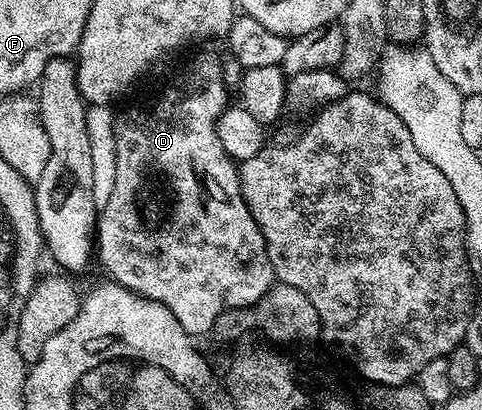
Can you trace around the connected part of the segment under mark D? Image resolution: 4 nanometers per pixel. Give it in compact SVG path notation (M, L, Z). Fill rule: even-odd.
M197 54L181 70L181 75L170 86L161 90L161 95L154 102L146 106L133 106L116 115L113 120L113 132L115 134L115 189L111 196L107 196L107 204L100 207L97 216L97 228L95 231L95 258L101 261L101 266L106 270L108 277L120 286L126 286L129 290L149 298L153 302L163 304L171 312L171 316L189 333L190 336L197 334L209 334L212 331L215 320L223 316L229 310L254 306L259 299L269 291L275 282L275 271L269 262L267 248L251 212L241 195L241 175L239 166L229 153L223 148L217 131L217 116L225 111L230 105L231 94L223 84L220 71L220 57L213 54Z

